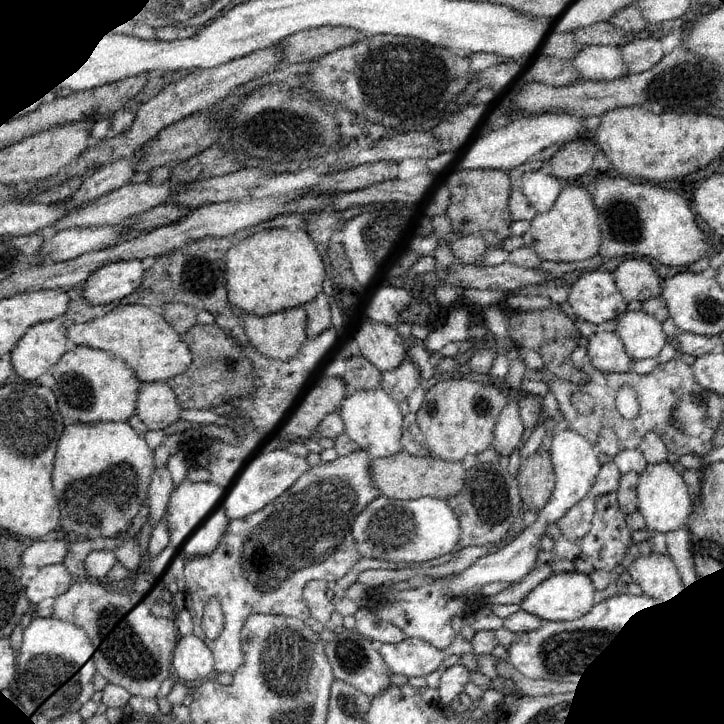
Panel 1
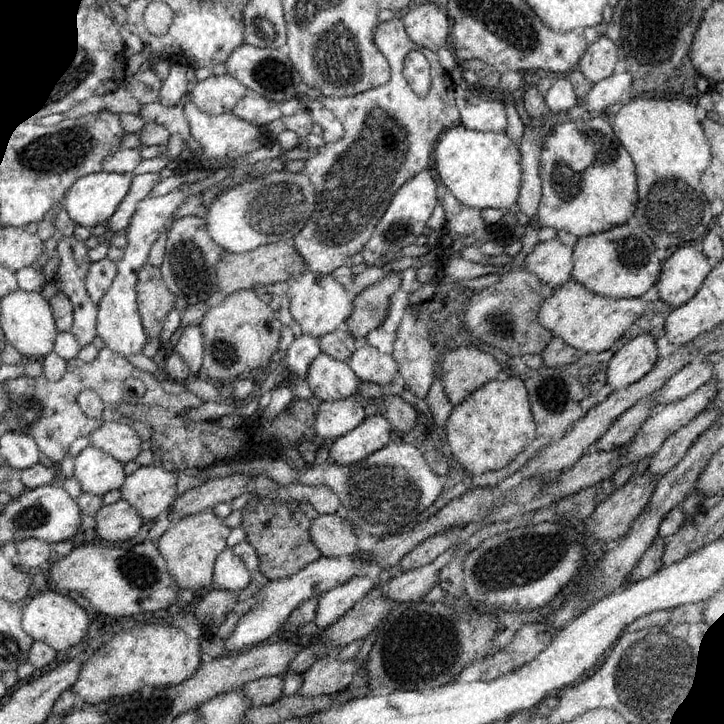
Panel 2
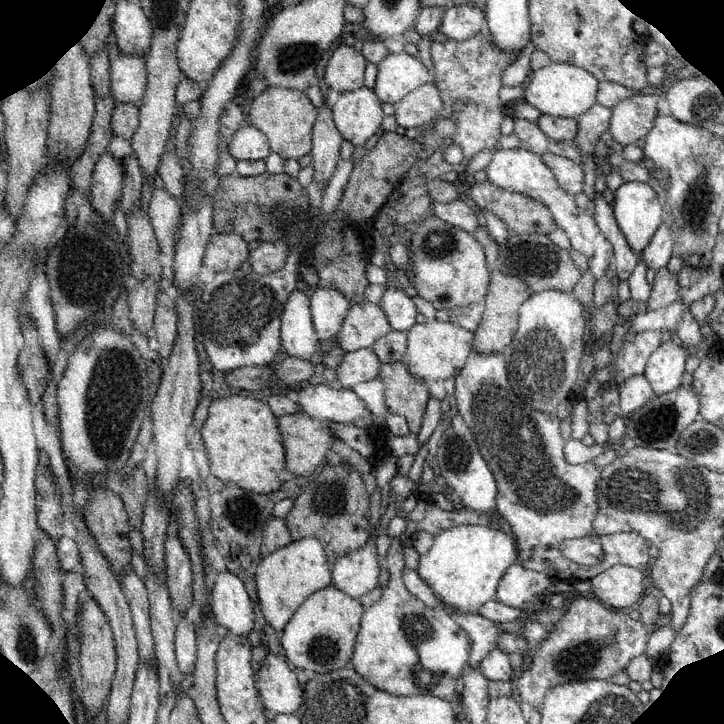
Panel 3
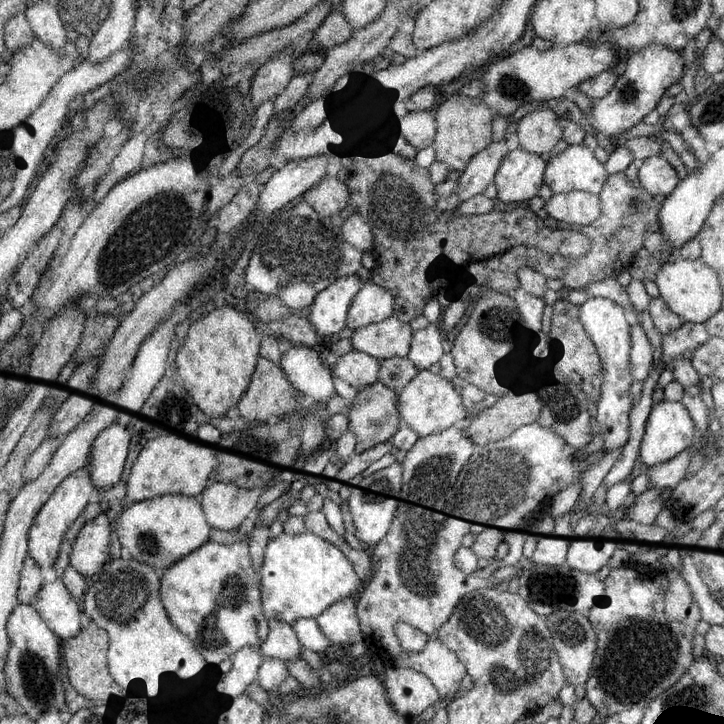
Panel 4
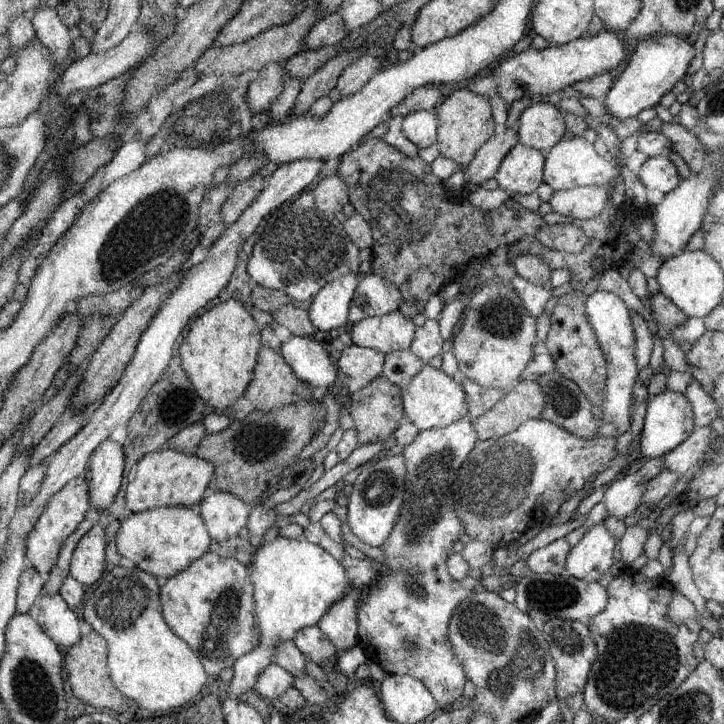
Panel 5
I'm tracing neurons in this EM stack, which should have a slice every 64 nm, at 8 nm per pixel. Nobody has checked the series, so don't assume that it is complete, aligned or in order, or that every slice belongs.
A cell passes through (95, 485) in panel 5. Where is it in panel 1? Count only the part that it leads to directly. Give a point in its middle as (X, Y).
(117, 280)

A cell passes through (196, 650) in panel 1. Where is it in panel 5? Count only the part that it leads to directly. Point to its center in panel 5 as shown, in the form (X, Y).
(408, 702)

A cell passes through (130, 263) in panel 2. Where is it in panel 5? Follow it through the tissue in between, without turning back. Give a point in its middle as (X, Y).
(612, 322)

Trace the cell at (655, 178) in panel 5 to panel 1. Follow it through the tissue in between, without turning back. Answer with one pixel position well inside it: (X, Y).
(714, 373)

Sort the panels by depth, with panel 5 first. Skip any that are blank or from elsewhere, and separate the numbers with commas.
5, 4, 3, 2, 1

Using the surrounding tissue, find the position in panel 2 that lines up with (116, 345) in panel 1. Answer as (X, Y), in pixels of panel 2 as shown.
(609, 307)

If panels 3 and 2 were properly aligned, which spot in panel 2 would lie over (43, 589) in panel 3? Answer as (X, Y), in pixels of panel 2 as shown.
(718, 526)

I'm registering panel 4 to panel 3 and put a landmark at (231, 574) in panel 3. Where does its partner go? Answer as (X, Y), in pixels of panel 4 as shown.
(128, 425)

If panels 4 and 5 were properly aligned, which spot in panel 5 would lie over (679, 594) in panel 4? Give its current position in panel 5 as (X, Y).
(676, 606)

